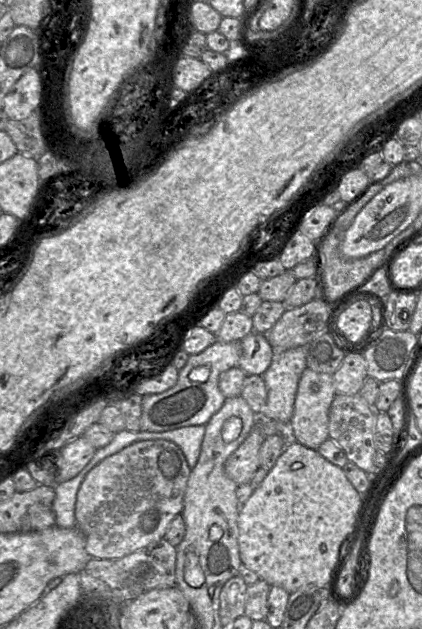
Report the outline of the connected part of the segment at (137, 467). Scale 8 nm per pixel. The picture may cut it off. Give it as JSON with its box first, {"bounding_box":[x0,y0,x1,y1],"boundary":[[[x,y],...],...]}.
{"bounding_box":[75,439,191,560],"boundary":[[[165,439],[138,441],[103,459],[87,473],[76,496],[75,518],[77,522],[77,529],[85,537],[85,549],[87,553],[91,555],[91,557],[97,559],[117,560],[164,538],[170,522],[176,515],[181,514],[183,510],[183,499],[190,472],[191,469],[189,468],[187,460],[180,447],[174,442]]]}

